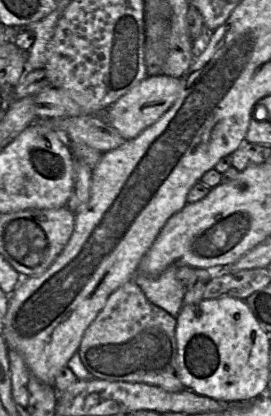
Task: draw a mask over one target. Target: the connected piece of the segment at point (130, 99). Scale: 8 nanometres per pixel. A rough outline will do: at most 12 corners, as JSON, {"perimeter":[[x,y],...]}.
{"perimeter":[[146,76],[102,116],[131,140],[173,105],[180,78]]}

